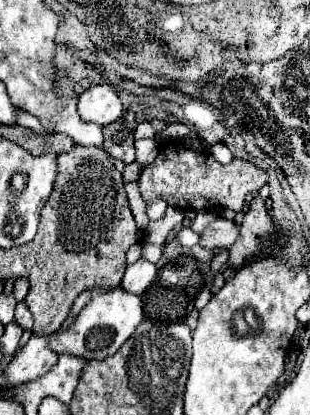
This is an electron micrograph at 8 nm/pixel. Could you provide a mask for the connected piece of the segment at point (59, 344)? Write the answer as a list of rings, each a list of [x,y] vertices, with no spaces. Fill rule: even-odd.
[[[118,287],[114,291],[94,295],[88,301],[88,305],[78,313],[76,321],[66,331],[54,335],[50,347],[54,347],[56,353],[82,355],[84,359],[106,359],[120,349],[120,345],[136,331],[142,319],[144,319],[142,299]]]

